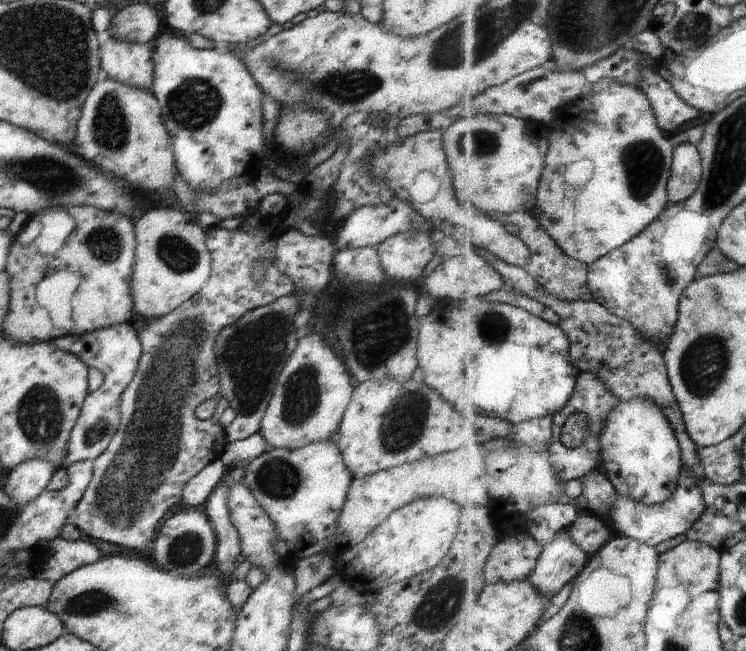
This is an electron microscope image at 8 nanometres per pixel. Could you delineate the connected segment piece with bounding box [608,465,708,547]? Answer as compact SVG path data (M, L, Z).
M685 465L685 470L681 474L681 482L674 498L662 506L647 505L644 501L620 495L615 502L616 512L612 512L612 520L608 520L615 530L615 533L641 540L644 544L659 547L666 541L674 540L679 536L687 535L692 527L705 518L708 505L702 488L703 474L695 468Z

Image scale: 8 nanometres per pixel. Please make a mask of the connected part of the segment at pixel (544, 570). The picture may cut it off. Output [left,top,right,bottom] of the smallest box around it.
[530,528,591,598]

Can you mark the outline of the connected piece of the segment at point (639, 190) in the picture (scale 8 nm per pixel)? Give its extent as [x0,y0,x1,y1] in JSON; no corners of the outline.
[532,78,677,265]

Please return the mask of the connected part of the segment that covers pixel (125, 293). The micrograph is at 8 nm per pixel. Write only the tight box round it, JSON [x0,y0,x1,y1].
[1,205,137,344]

